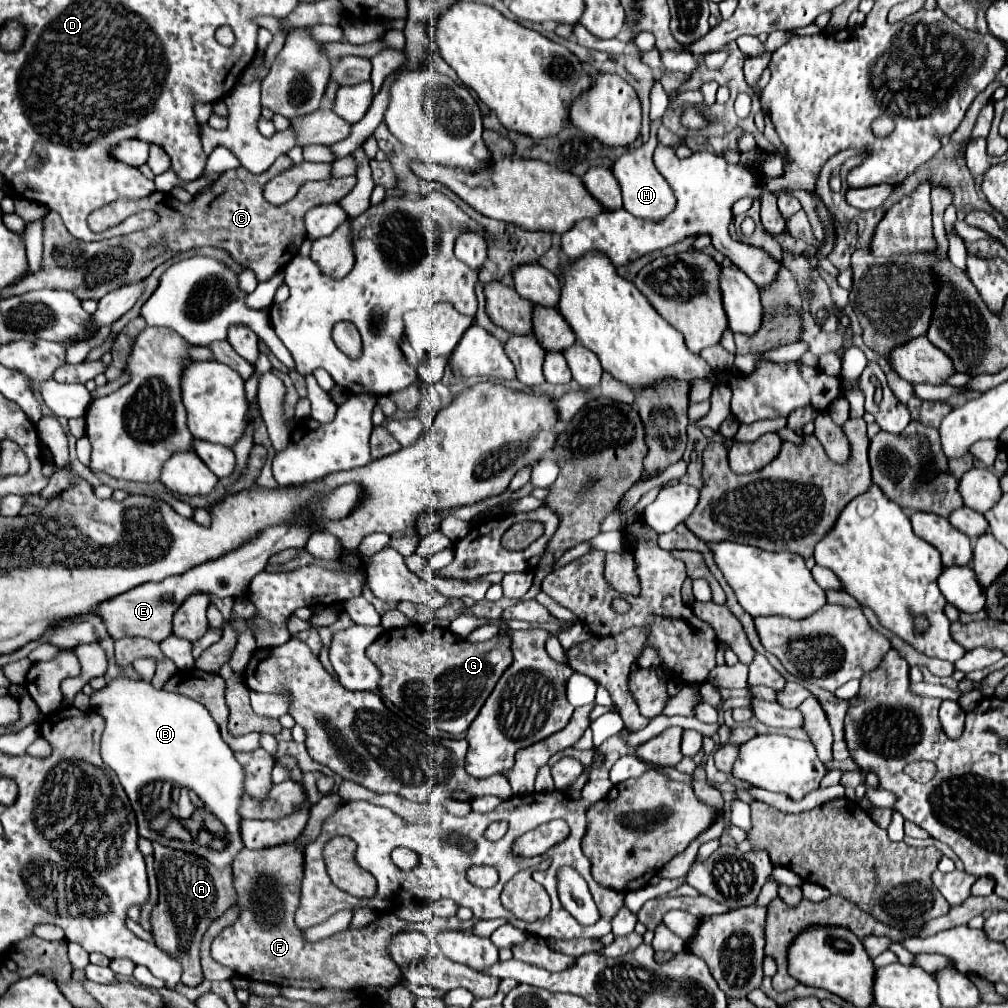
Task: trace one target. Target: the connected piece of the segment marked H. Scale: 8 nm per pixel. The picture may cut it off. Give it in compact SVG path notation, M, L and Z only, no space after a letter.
M662 117L654 120L651 123L651 136L647 144L641 144L639 148L621 154L611 166L611 172L613 172L615 180L619 182L619 186L621 186L623 208L627 212L631 212L633 216L637 216L637 218L659 220L659 218L665 218L675 208L675 196L673 196L671 188L667 188L665 178L655 170L655 164L653 164L653 153L658 144L657 129L662 123Z

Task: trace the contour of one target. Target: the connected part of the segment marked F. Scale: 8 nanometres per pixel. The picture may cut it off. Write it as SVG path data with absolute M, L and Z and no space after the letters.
M293 840L289 844L281 844L281 846L261 848L261 850L243 848L233 860L233 882L235 882L235 890L237 890L235 906L239 908L239 918L213 940L213 944L211 944L213 960L231 968L235 974L239 974L247 980L267 982L267 984L281 984L281 986L303 984L303 988L313 988L313 990L327 988L327 986L339 986L339 988L387 986L387 988L393 988L401 980L401 970L387 954L389 938L393 938L397 932L413 930L413 928L417 928L419 932L429 932L429 930L437 932L437 930L451 930L451 928L471 930L479 922L479 918L459 920L457 916L453 916L453 918L433 918L427 924L413 926L405 920L399 920L393 912L387 912L363 928L347 928L329 938L309 942L303 938L303 930L293 920L295 912L299 908L301 880L303 880L303 848L299 846L297 840Z

